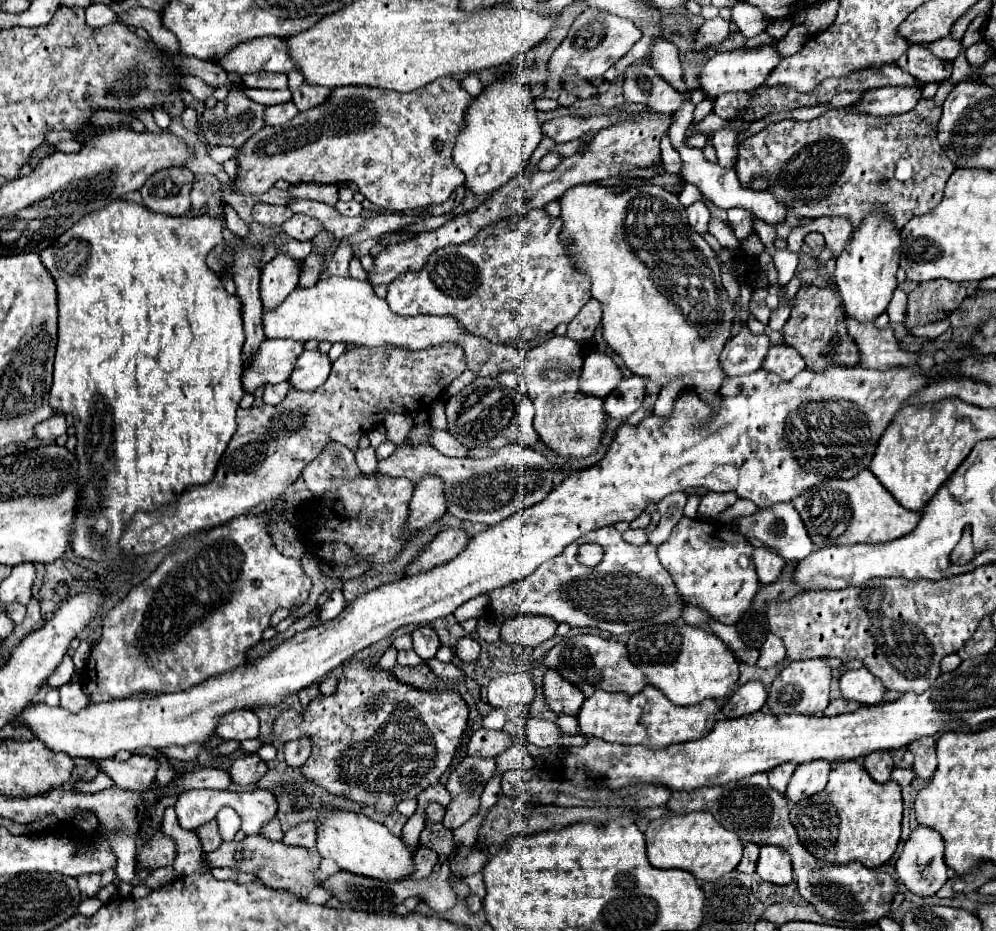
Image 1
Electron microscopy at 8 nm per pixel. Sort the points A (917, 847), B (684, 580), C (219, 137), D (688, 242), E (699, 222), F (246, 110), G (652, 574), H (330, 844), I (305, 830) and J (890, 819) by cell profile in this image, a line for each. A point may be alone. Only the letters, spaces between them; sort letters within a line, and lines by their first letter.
A
B
C F
D
E
G
H
I
J

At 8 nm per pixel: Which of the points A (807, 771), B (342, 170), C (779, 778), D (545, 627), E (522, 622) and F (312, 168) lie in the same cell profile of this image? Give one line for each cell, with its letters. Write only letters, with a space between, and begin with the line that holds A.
A
B F
C
D E

